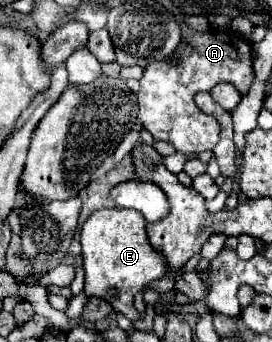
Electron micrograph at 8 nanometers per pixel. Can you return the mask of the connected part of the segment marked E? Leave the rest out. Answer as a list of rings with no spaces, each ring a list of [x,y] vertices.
[[[100,209],[94,211],[80,231],[82,259],[84,259],[84,295],[100,297],[112,305],[114,311],[138,321],[140,315],[134,307],[134,295],[148,283],[166,275],[166,261],[150,249],[146,237],[146,221],[142,213],[132,209]]]

